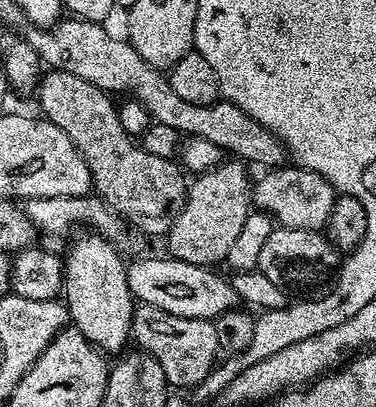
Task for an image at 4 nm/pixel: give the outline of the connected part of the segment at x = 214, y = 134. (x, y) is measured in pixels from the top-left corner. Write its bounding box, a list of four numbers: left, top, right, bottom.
[25,17,288,169]

